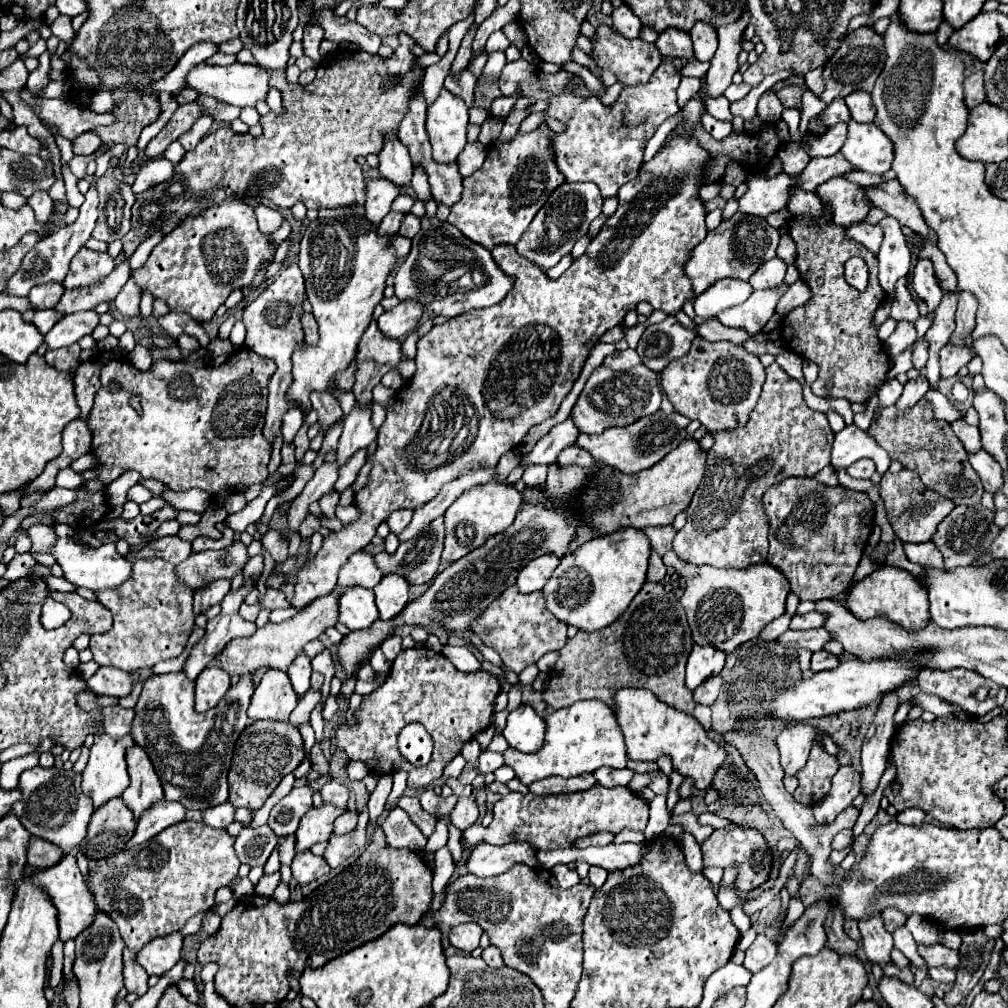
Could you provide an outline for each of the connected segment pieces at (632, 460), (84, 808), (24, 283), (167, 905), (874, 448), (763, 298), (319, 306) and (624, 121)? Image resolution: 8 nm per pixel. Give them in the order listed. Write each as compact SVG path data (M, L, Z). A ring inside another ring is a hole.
M657 412L653 416L645 416L645 418L629 424L625 428L609 428L599 436L579 434L575 444L589 450L597 462L605 462L605 464L621 470L623 474L637 474L641 470L651 468L653 464L663 460L665 454L669 454L673 448L677 448L679 442L683 442L687 438L689 422L691 422L689 418L685 418L677 412L673 412L673 414Z
M35 766L21 772L19 788L23 792L23 800L13 804L11 812L31 834L57 844L65 854L79 846L79 842L87 834L87 824L93 814L93 804L89 796L81 792L81 774L63 768Z
M95 186L89 188L89 192L85 194L85 202L83 202L83 208L79 212L79 218L75 224L71 226L63 226L59 228L57 232L45 236L25 258L23 258L23 264L21 268L13 274L13 278L9 280L7 284L7 294L13 294L13 296L27 296L29 290L37 284L45 284L45 282L63 282L67 272L69 272L69 262L71 258L79 252L79 248L91 238L91 230L95 226L95 220L97 220L97 204L99 204L99 198L97 198L97 190Z
M183 820L121 856L115 854L113 858L101 860L99 866L91 870L89 884L95 904L117 922L125 940L123 978L127 992L143 996L149 988L147 972L135 970L135 954L149 944L149 940L179 932L189 918L213 908L215 892L237 876L241 862L237 860L233 844L235 836L229 836L227 830Z
M855 424L845 426L841 432L835 434L829 464L839 470L851 466L861 458L871 458L877 464L879 474L885 474L891 464L889 454L881 446L877 446L877 442L867 432L859 430Z
M783 282L777 288L769 288L769 290L755 290L749 300L745 300L739 306L733 306L725 312L721 312L717 318L723 326L731 326L731 328L745 328L751 336L757 334L767 320L775 314L775 306L779 302L779 298L787 292L787 284Z
M337 208L337 210L321 210L317 224L311 222L301 238L299 252L299 268L305 278L305 292L313 306L313 314L319 324L319 342L307 344L305 340L295 348L293 360L293 382L287 392L287 400L295 400L303 410L311 412L310 394L313 392L333 392L341 402L343 416L337 421L341 424L355 404L355 396L351 390L335 388L335 376L345 372L355 358L357 344L361 334L371 322L373 308L381 302L385 290L385 278L393 270L395 252L389 248L389 238L377 236L377 226L371 224L365 234L365 212L355 208ZM311 254L325 254L317 266L311 268Z
M663 62L647 84L635 88L625 86L617 102L611 106L603 106L595 96L581 96L575 92L575 84L583 84L579 74L573 74L559 94L549 96L549 106L545 110L551 118L565 124L563 132L551 136L555 164L567 182L595 182L603 198L617 196L617 190L623 184L637 178L649 138L665 120L679 112L679 74L675 72L673 64Z

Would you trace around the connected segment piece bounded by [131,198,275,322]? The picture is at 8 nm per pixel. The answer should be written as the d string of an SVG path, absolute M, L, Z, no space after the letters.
M225 198L221 204L209 204L207 208L203 208L199 216L189 216L185 224L179 224L173 232L169 232L169 236L165 236L153 248L145 266L131 272L131 278L141 290L149 290L155 298L161 298L169 306L169 310L187 312L197 322L209 322L233 290L251 286L261 266L273 260L275 244L269 236L271 234L263 234L257 228L257 220L249 204L245 204L243 200Z

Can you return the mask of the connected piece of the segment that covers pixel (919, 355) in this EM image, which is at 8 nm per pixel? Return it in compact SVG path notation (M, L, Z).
M919 338L917 346L913 350L913 368L915 370L923 370L925 362L927 362L927 344L925 344L923 338Z

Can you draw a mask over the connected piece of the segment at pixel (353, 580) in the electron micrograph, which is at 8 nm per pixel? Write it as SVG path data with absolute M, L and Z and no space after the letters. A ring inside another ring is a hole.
M355 552L339 570L339 588L347 586L363 586L373 588L383 578L381 570L375 566L375 560L371 554Z

